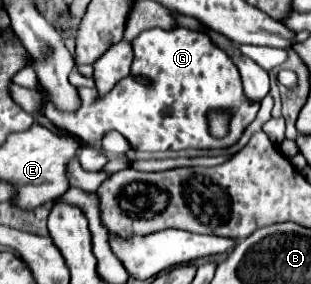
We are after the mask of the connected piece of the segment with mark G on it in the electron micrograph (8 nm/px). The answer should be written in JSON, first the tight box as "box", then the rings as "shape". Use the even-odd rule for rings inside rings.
{"box":[45,27,259,151],"shape":[[[185,27],[171,31],[149,29],[139,33],[131,45],[131,73],[149,77],[151,87],[143,87],[135,83],[135,79],[125,77],[104,96],[99,96],[96,88],[78,88],[81,109],[75,113],[57,111],[45,97],[47,117],[89,145],[99,145],[107,131],[119,131],[135,151],[223,149],[241,139],[245,127],[255,119],[259,105],[245,101],[235,63],[225,51],[213,45],[207,33]],[[220,108],[228,108],[231,113],[227,139],[213,139],[207,131],[205,113]]]}

